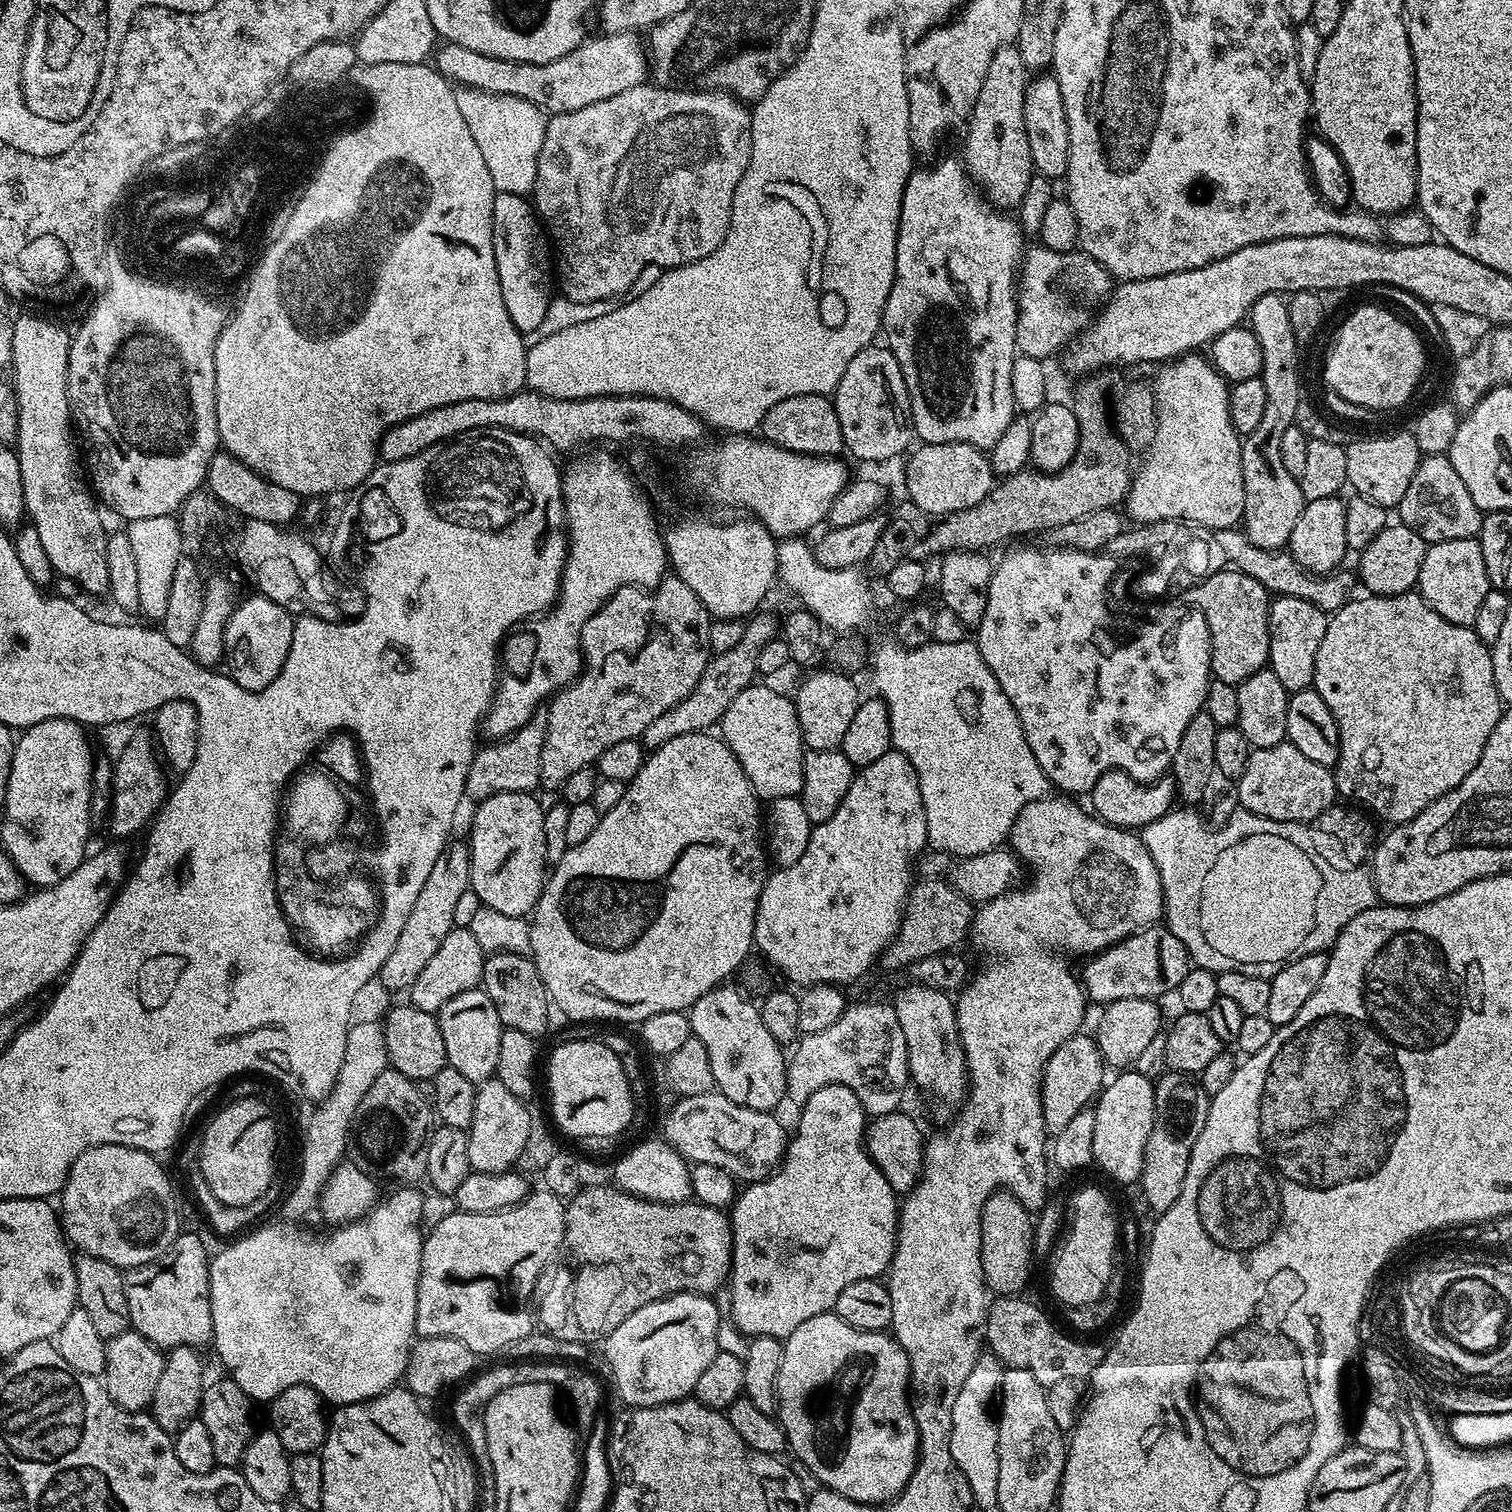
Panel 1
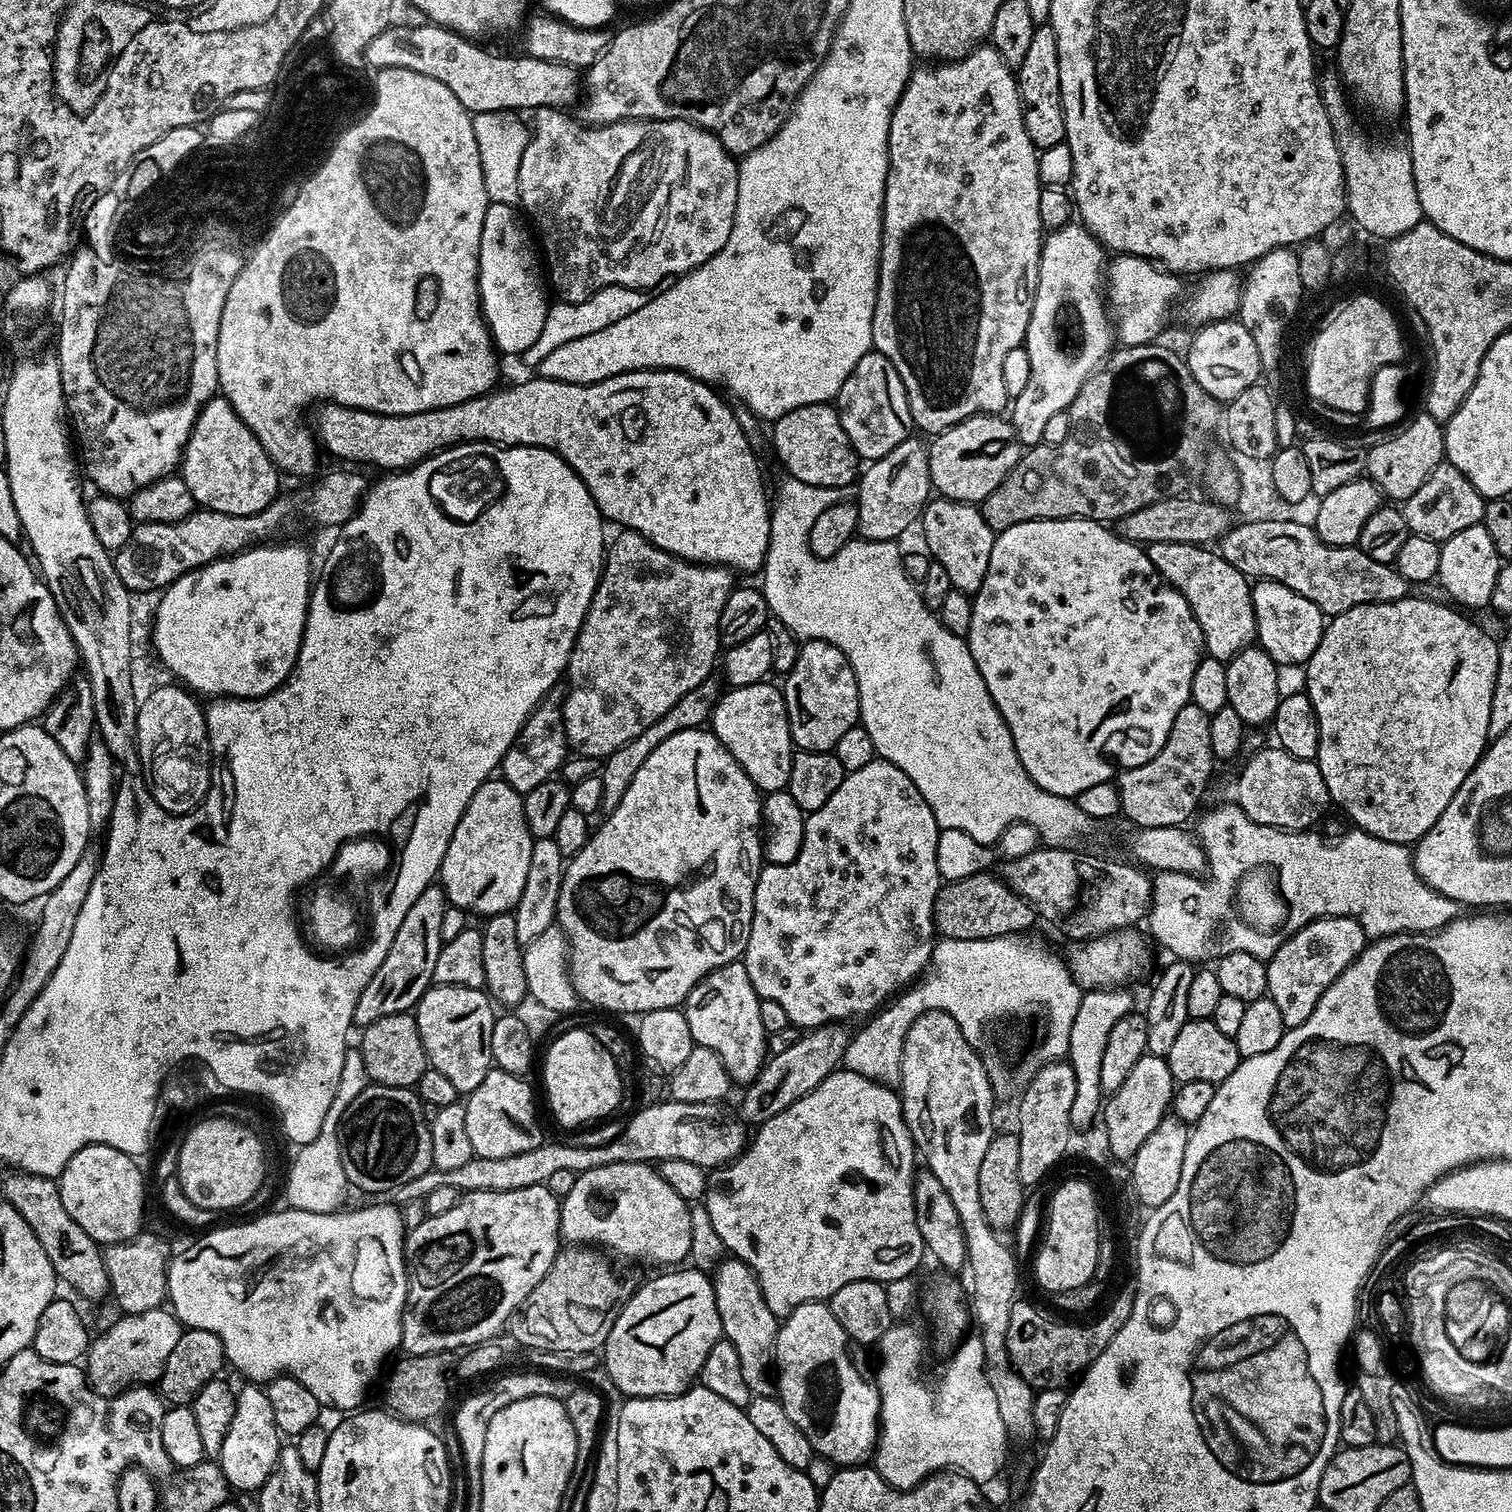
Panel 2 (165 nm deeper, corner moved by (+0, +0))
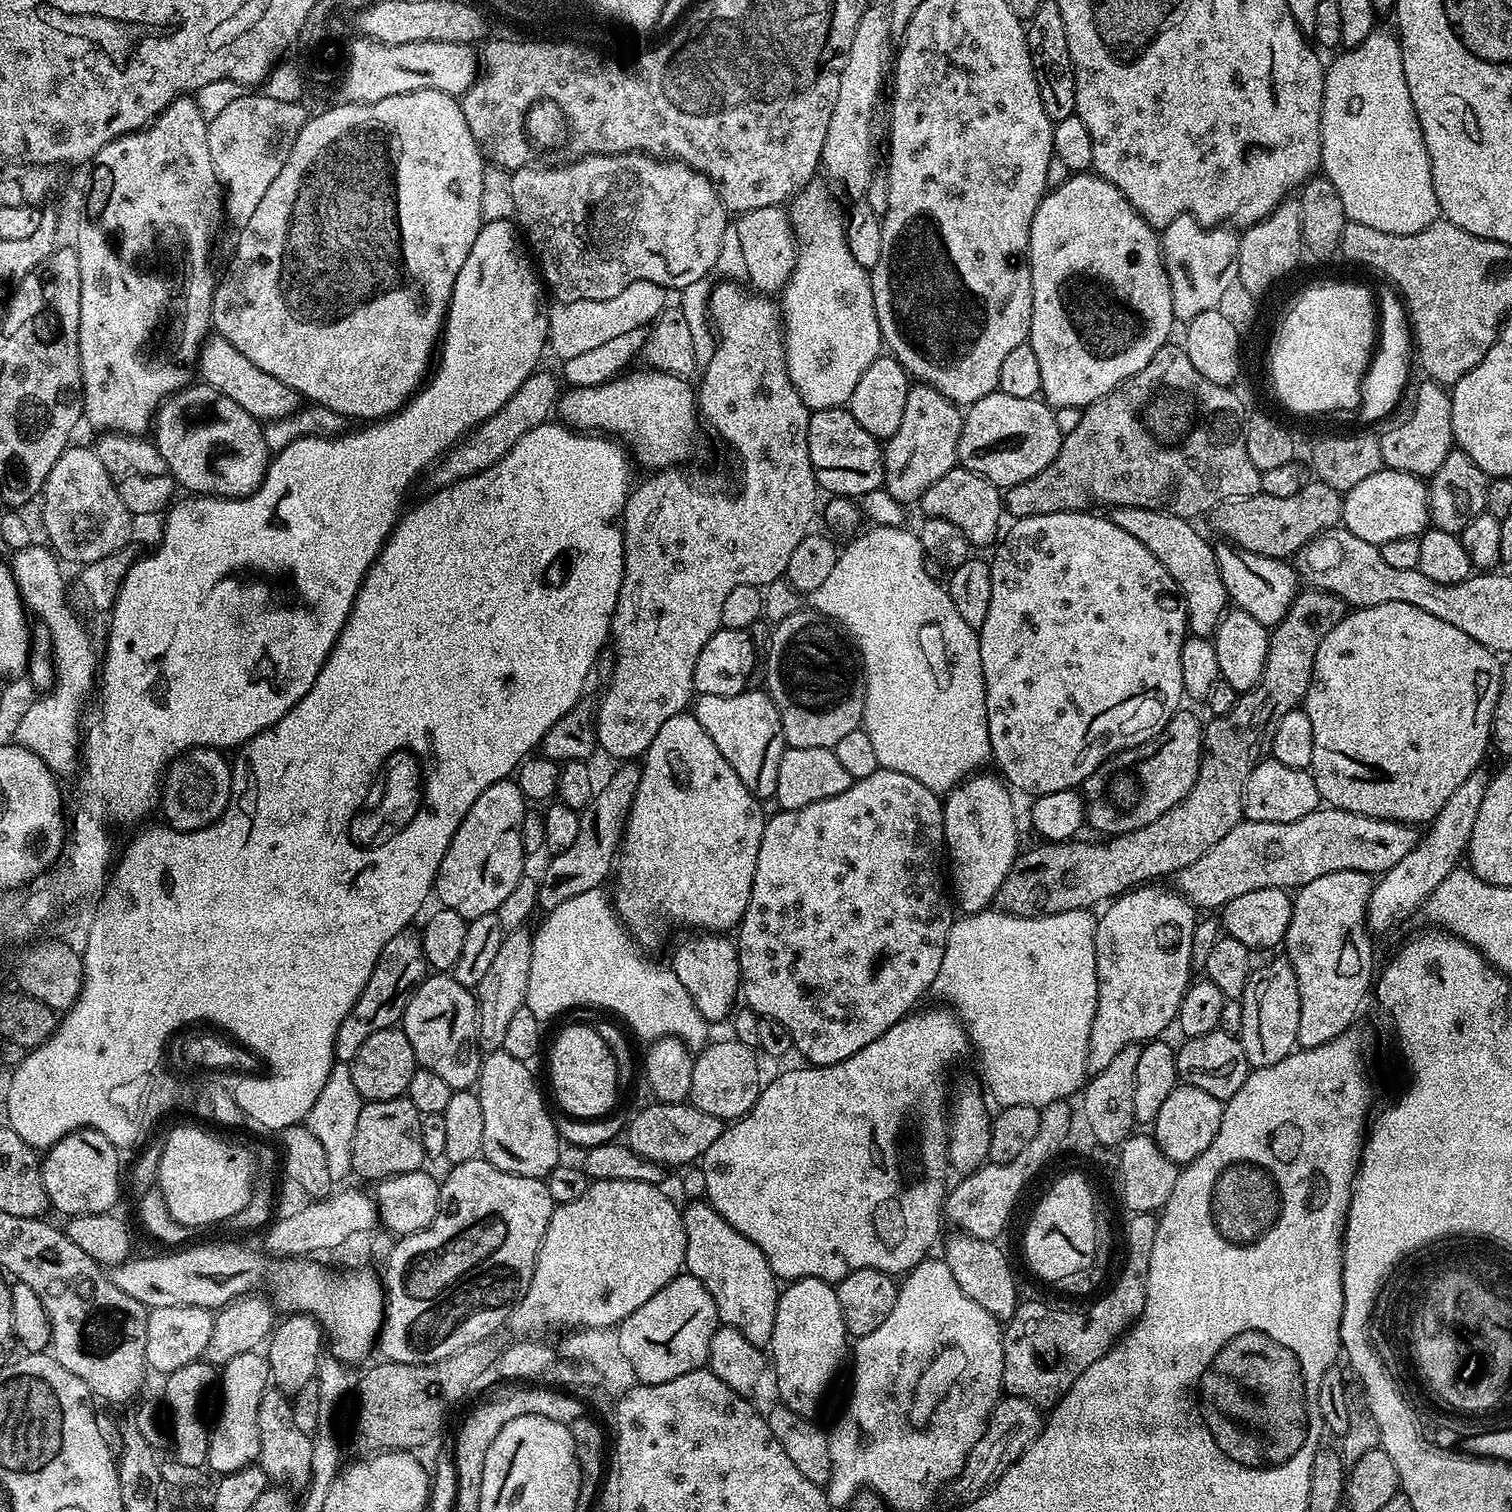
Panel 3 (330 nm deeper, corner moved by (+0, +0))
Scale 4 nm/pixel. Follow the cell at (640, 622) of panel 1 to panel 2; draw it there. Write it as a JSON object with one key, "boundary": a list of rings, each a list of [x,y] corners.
{"boundary":[[[620,530],[617,533],[613,540],[611,537],[607,545],[604,570],[600,573],[600,584],[590,602],[590,610],[582,622],[580,633],[574,642],[574,650],[568,659],[566,680],[572,683],[572,689],[570,687],[567,689],[564,698],[564,725],[569,749],[581,756],[603,758],[609,756],[614,750],[626,746],[626,742],[638,738],[638,734],[642,734],[646,726],[654,726],[654,722],[658,722],[658,718],[662,718],[662,714],[666,714],[666,710],[670,710],[670,706],[674,706],[678,698],[690,694],[690,690],[694,690],[702,681],[713,675],[712,667],[715,664],[717,667],[718,657],[722,652],[718,634],[718,618],[722,618],[722,606],[726,606],[726,598],[730,598],[734,587],[734,581],[732,581],[734,576],[729,569],[714,564],[692,564],[689,560],[672,556],[666,550],[654,546],[645,536],[637,532]]]}

